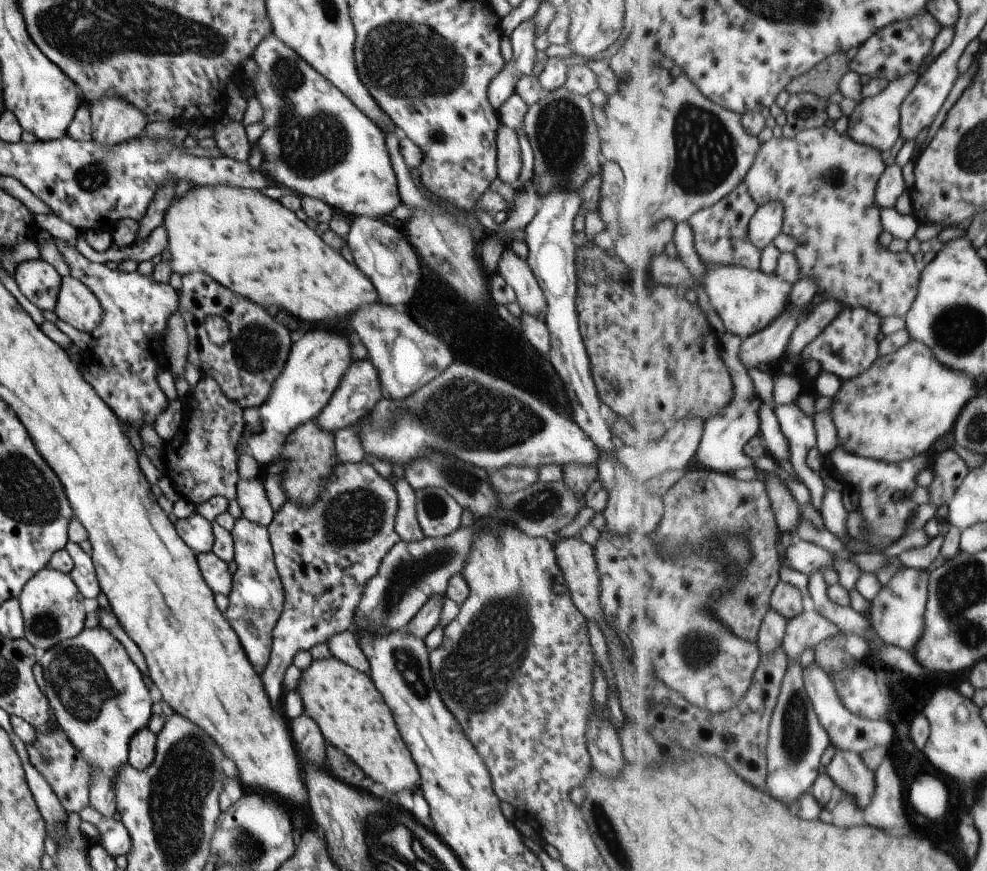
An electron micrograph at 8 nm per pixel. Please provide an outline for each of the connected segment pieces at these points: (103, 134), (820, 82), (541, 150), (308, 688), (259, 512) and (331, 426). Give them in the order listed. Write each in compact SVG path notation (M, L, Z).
M105 96L101 100L89 102L88 108L91 141L97 142L103 148L111 148L119 142L137 138L147 124L147 118L141 110L117 96Z
M833 54L826 61L815 66L811 73L805 74L803 78L797 78L795 82L791 82L791 86L787 88L791 95L817 94L817 96L827 98L839 91L839 82L841 78L850 72L850 60L847 54Z
M564 86L544 92L523 116L524 136L533 154L533 174L530 181L537 186L539 198L565 188L580 192L583 184L600 172L600 137L593 121L592 104L586 96L568 92Z
M334 657L312 659L311 664L305 670L301 670L294 692L297 692L301 698L303 712L319 726L319 732L326 744L332 745L336 750L341 750L347 758L351 758L363 770L363 774L369 776L373 782L381 784L388 795L396 796L396 793L401 790L408 790L412 795L413 790L419 790L417 766L411 760L405 742L401 742L397 726L393 726L395 722L391 716L391 710L383 702L383 696L377 692L368 674L358 672Z
M261 478L253 480L241 480L235 482L235 499L241 517L248 522L267 527L272 520L273 510L265 495Z
M364 358L363 360L353 361L349 368L345 370L343 378L339 380L337 388L333 390L333 394L327 404L323 406L319 415L315 418L315 424L325 430L325 432L335 432L341 428L355 425L362 417L365 417L373 408L373 404L380 400L381 388L379 388L379 380L377 380L377 372L371 366L371 362Z

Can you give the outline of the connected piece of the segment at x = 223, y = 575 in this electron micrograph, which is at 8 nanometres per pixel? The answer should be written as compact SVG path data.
M211 552L196 555L196 564L199 568L201 577L207 582L207 588L212 593L227 596L231 590L232 575L229 574L227 564L219 560Z

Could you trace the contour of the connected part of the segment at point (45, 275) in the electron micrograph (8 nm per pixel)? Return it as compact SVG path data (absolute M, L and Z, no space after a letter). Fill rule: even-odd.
M41 259L21 262L11 275L21 294L40 311L54 311L61 277Z

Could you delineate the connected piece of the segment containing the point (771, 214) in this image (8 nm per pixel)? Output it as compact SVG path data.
M777 200L760 206L749 226L750 242L759 250L769 246L769 244L774 244L775 240L782 234L784 215L785 208Z

